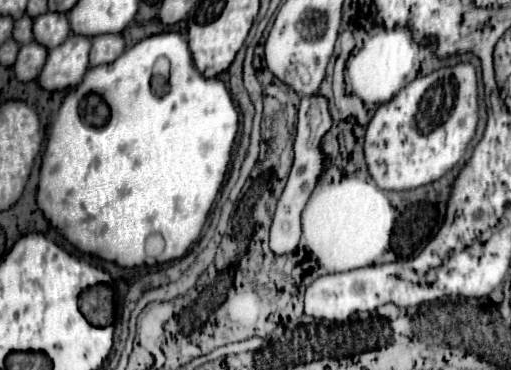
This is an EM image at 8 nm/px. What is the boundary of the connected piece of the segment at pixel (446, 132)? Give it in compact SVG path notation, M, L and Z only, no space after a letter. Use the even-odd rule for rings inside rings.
M471 63L441 67L429 75L417 77L417 81L401 89L401 93L397 93L397 97L393 97L389 105L381 105L381 109L377 109L377 113L373 115L365 135L365 159L369 165L369 173L375 183L387 191L407 191L439 181L463 159L467 145L475 137L477 123L477 71Z

